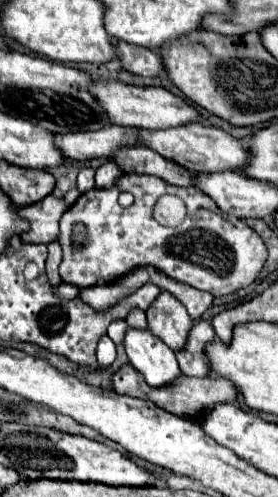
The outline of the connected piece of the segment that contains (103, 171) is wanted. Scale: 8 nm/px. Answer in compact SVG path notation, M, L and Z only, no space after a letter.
M106 161L96 169L96 187L112 187L118 181L118 175L122 175L118 165L114 165L114 161Z

